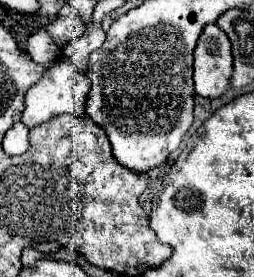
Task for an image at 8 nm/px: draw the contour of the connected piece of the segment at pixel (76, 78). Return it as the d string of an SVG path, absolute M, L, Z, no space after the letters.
M59 57L57 63L53 63L45 73L43 77L31 85L25 93L25 109L23 109L23 117L21 121L27 125L27 127L35 127L39 123L45 123L53 117L59 117L59 115L85 115L85 99L87 99L87 93L91 89L91 81L85 73L81 73L79 69L75 69L67 59Z

